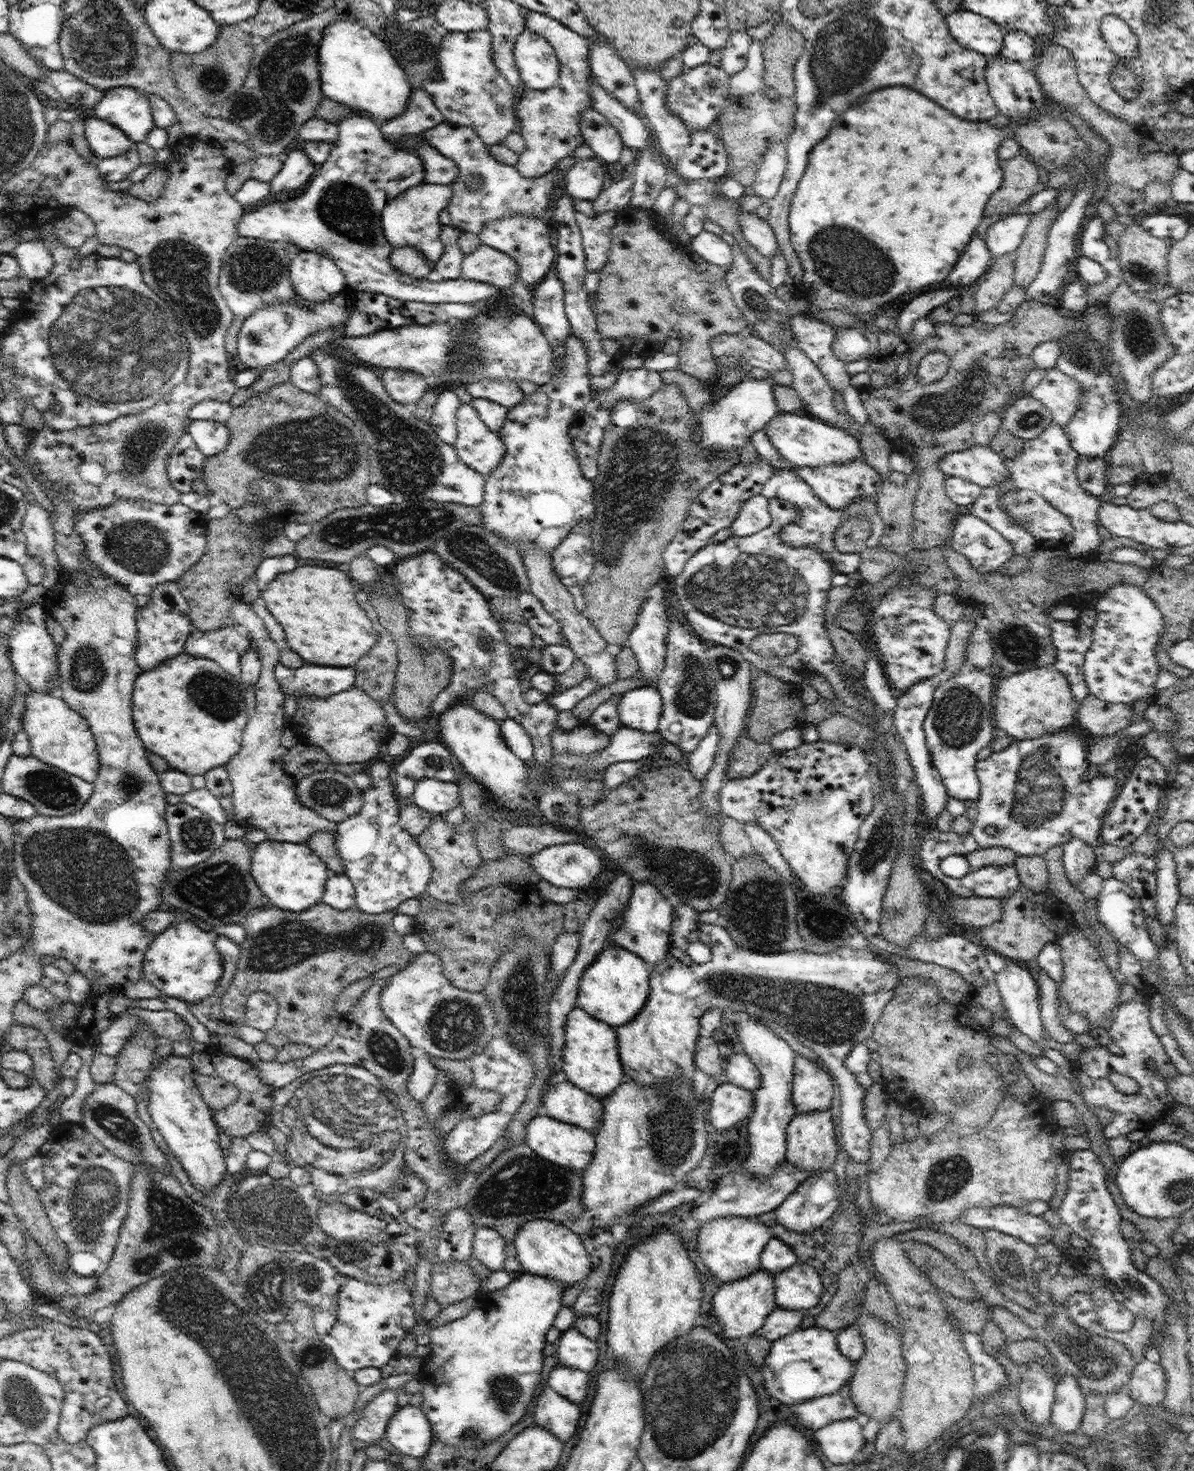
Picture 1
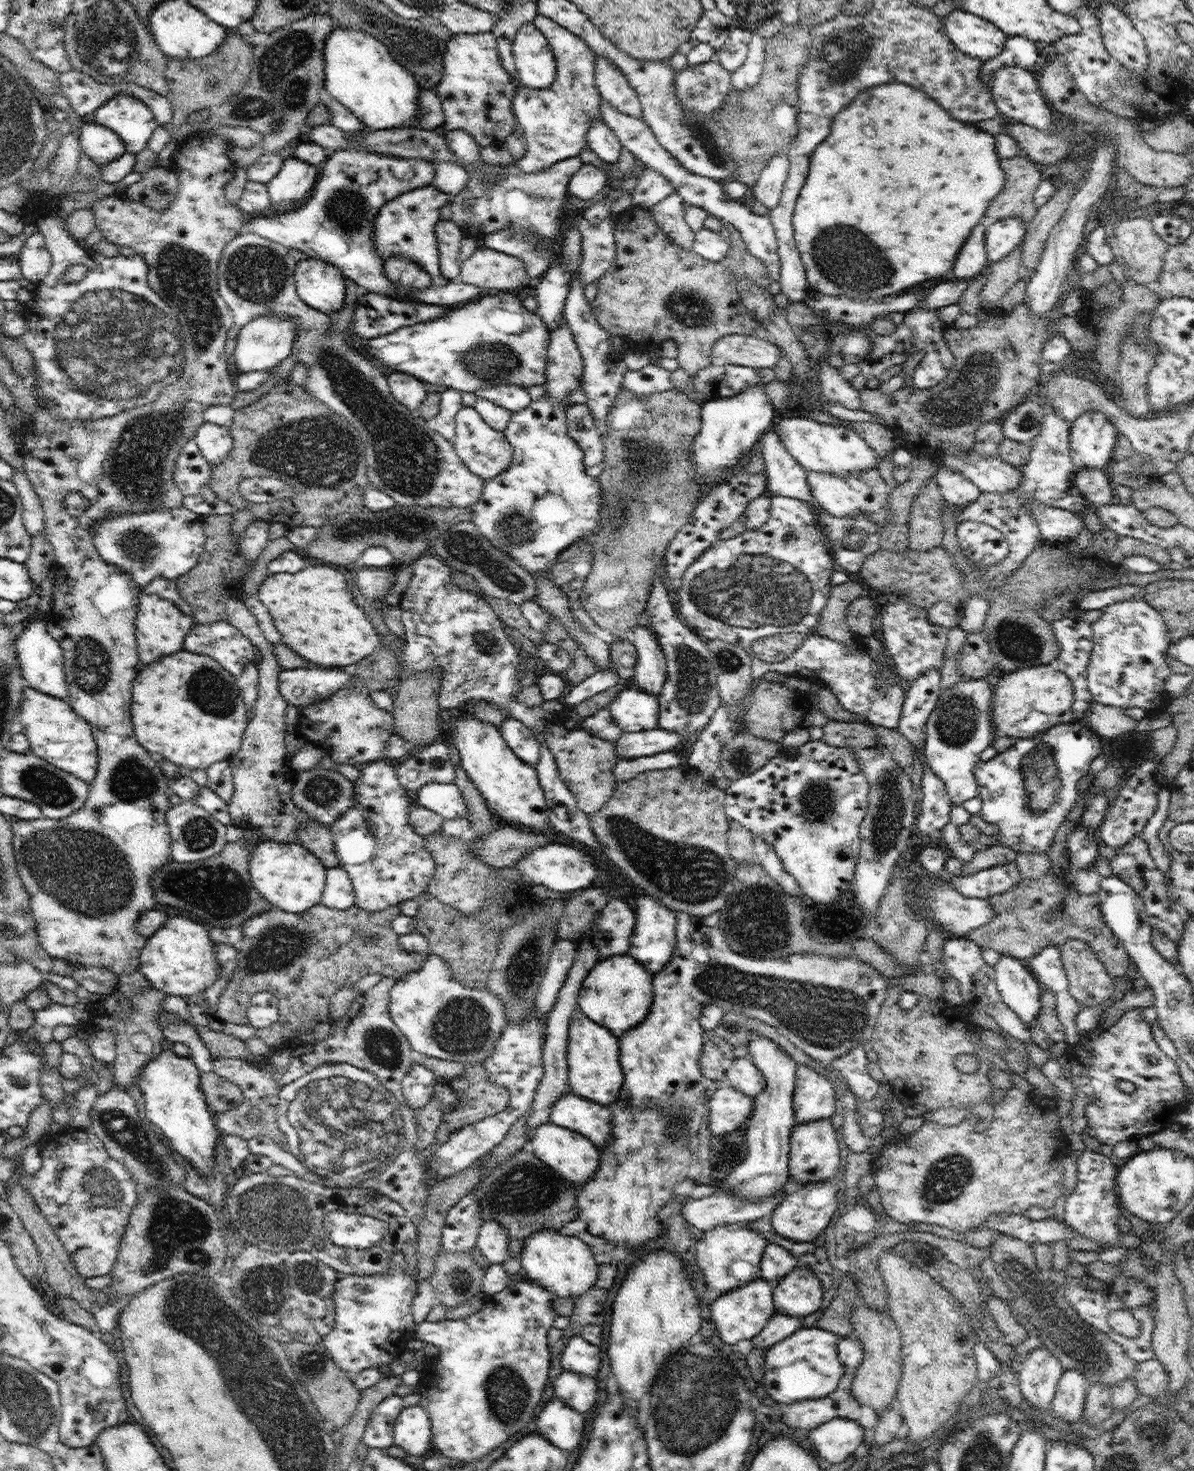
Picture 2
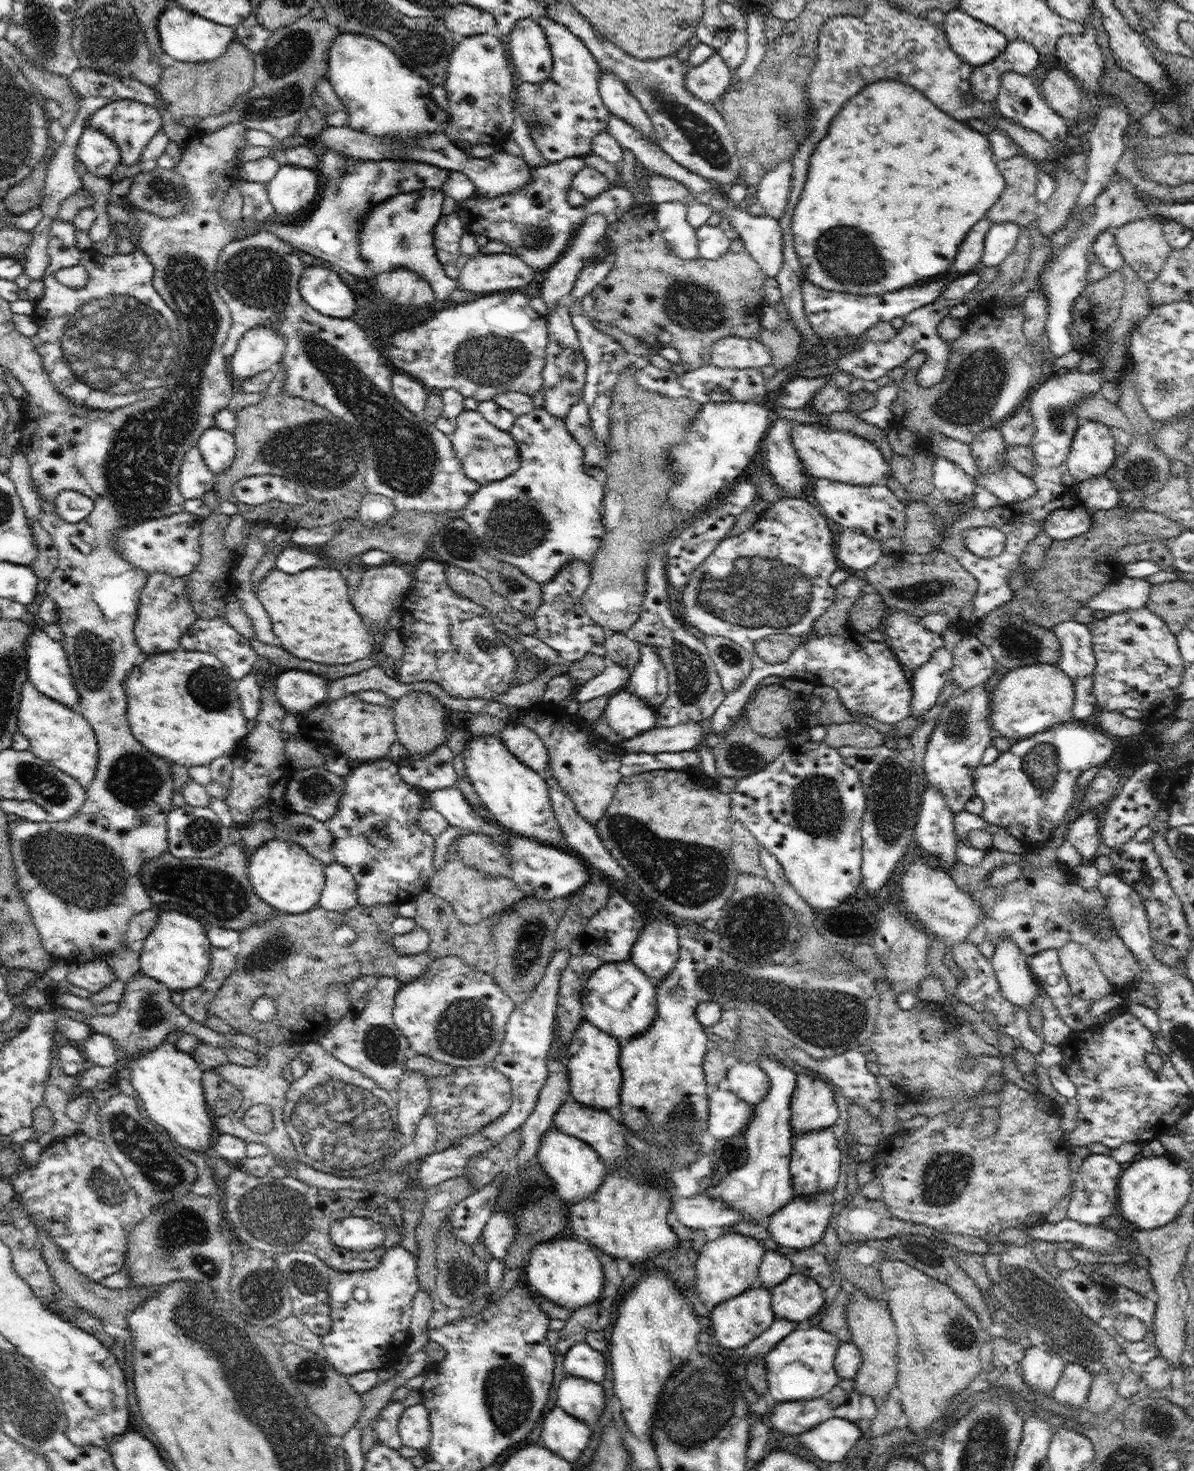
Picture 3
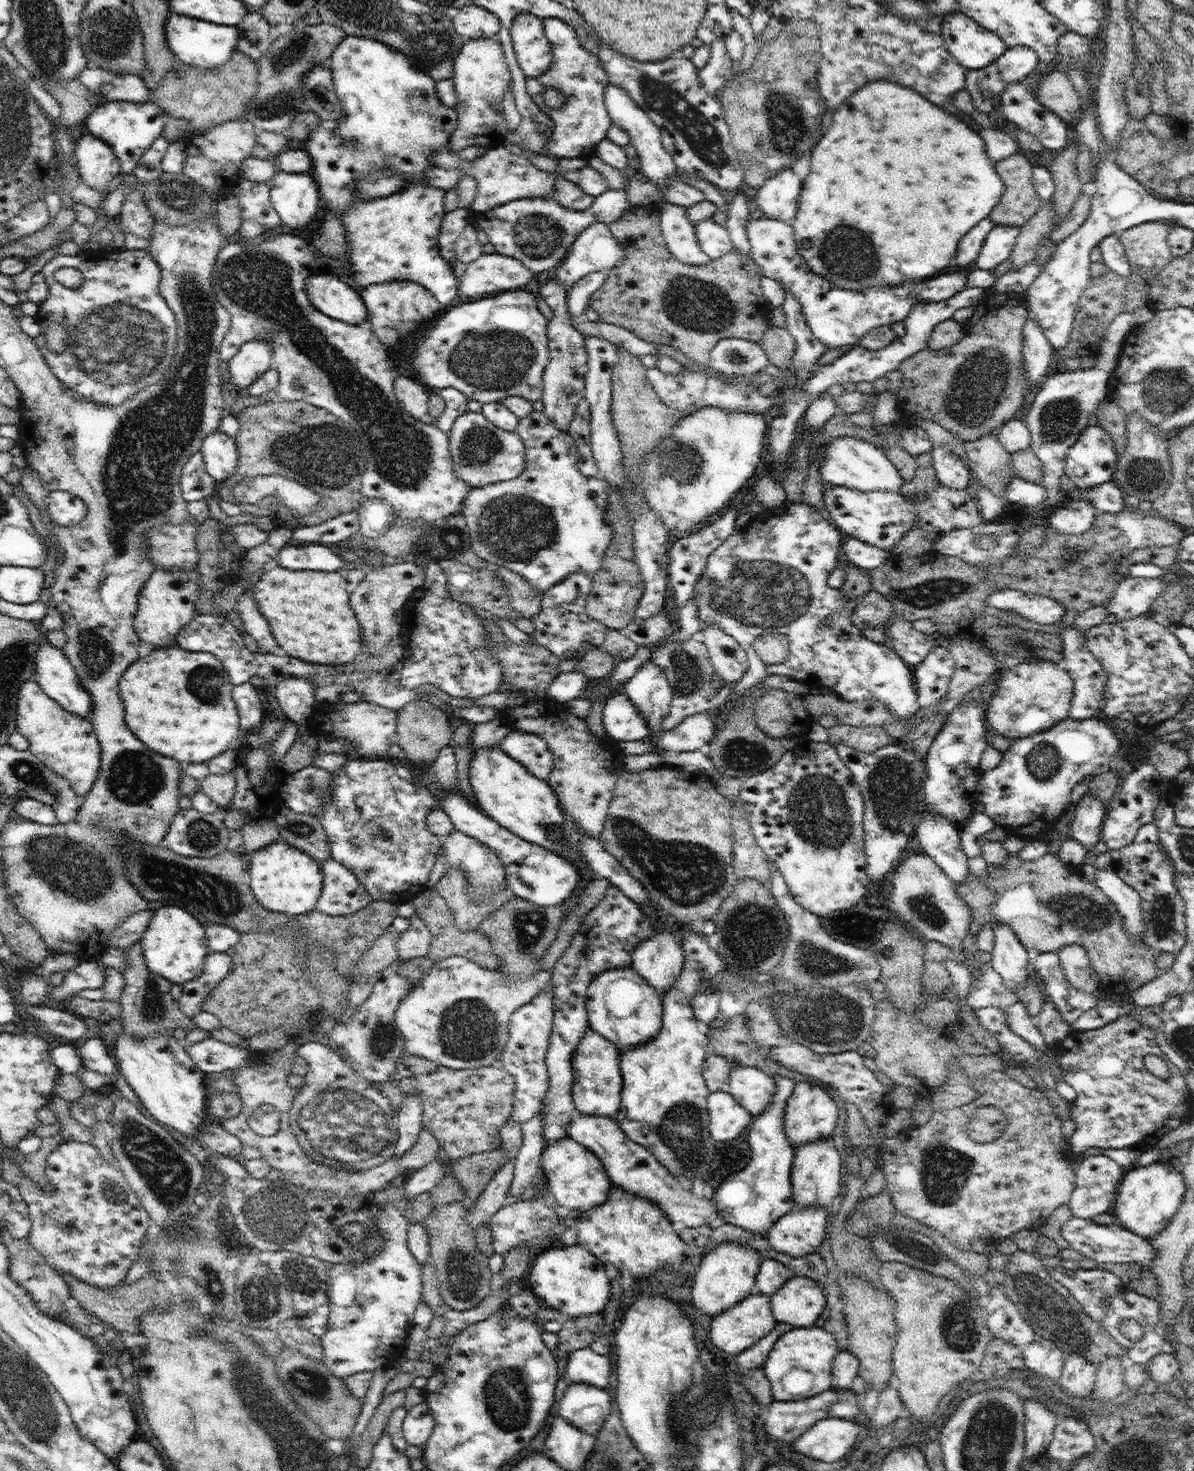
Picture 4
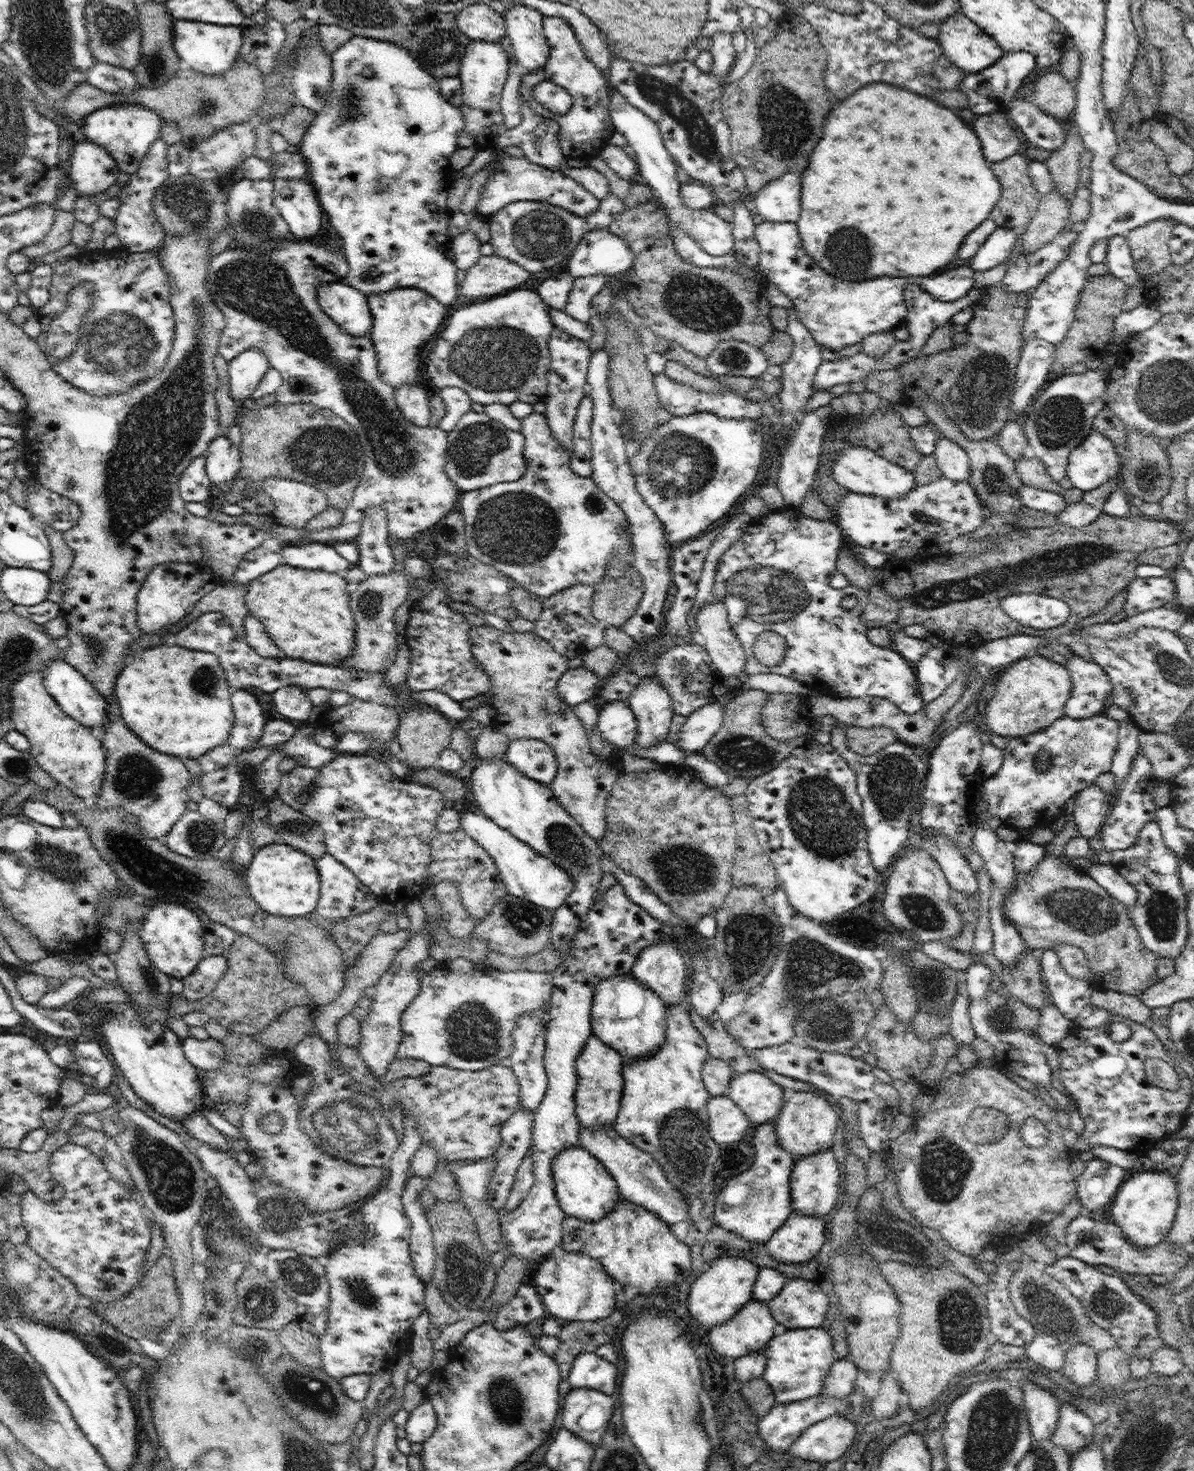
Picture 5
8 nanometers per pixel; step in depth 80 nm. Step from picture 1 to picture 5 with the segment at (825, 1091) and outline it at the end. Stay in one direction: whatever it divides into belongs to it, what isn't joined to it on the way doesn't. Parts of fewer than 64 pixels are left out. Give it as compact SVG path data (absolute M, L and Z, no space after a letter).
M796 1090L787 1095L784 1107L776 1118L776 1137L780 1147L792 1157L793 1166L801 1158L828 1151L838 1127L839 1116L822 1095Z

